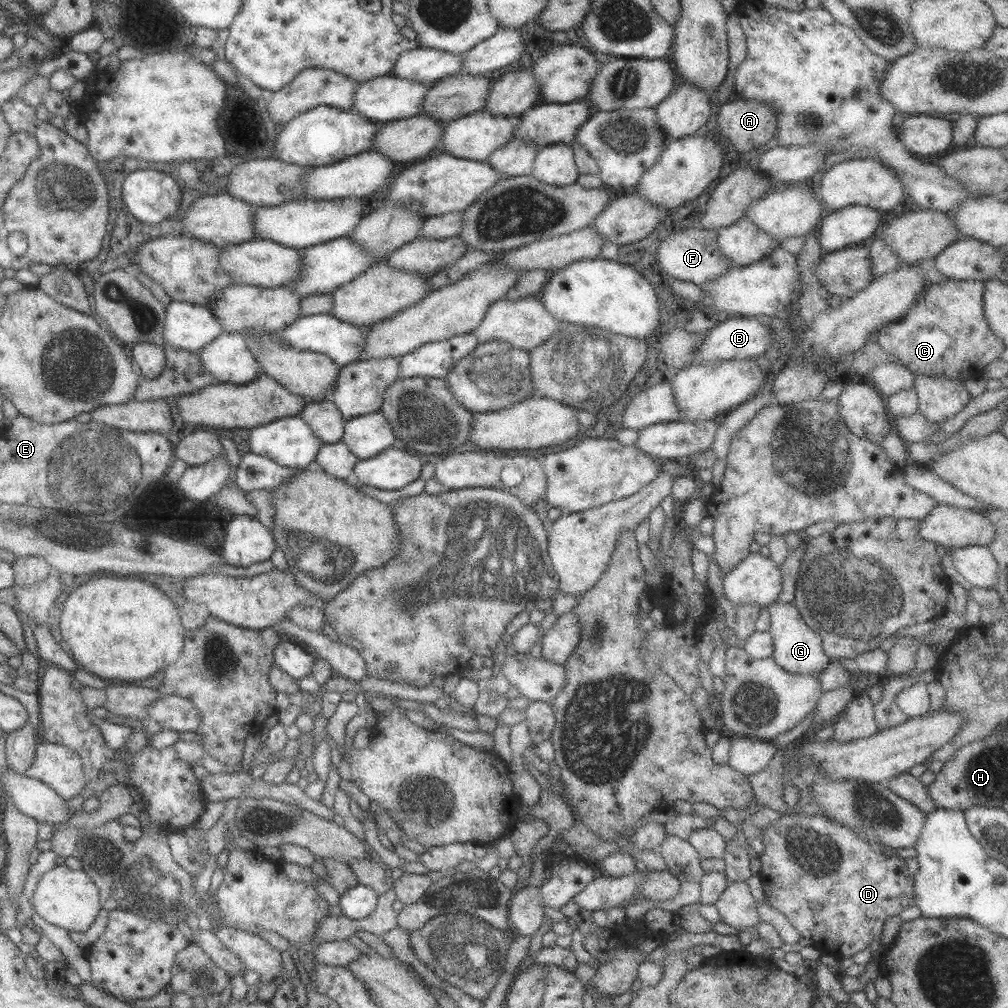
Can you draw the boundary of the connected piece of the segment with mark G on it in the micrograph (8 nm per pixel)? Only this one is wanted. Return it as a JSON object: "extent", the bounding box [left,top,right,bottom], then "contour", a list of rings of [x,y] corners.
{"extent":[768,603,830,676],"contour":[[[772,603],[768,607],[770,626],[769,635],[772,638],[772,660],[785,672],[801,674],[801,676],[819,675],[819,672],[830,664],[829,658],[823,653],[822,639],[811,628],[807,627],[804,618],[792,604]]]}

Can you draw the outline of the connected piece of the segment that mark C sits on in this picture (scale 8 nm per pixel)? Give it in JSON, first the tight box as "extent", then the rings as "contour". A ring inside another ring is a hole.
{"extent":[876,278,1005,382],"contour":[[[950,278],[934,284],[927,282],[922,294],[912,303],[905,316],[877,332],[876,343],[915,375],[949,378],[961,382],[969,377],[981,376],[987,363],[998,358],[1005,347],[1003,341],[991,332],[984,317],[983,291],[984,281],[980,280]]]}

